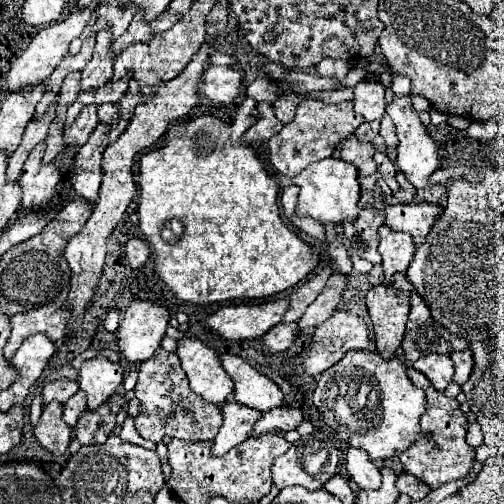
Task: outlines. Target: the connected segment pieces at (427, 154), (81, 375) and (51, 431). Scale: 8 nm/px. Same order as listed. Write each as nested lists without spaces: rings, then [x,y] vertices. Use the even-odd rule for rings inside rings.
[[[394,94],[392,102],[386,104],[386,114],[392,118],[392,122],[394,122],[394,126],[396,126],[396,136],[398,136],[398,140],[400,140],[400,144],[398,144],[398,148],[396,148],[396,150],[398,150],[398,158],[396,158],[398,168],[400,168],[400,170],[406,174],[406,178],[416,186],[416,192],[418,192],[418,196],[420,196],[422,200],[440,204],[440,202],[446,198],[448,188],[446,188],[446,186],[432,186],[432,188],[426,186],[428,176],[430,176],[430,174],[438,168],[438,164],[440,164],[440,160],[438,160],[438,146],[436,146],[436,142],[426,134],[424,124],[420,122],[418,114],[416,114],[414,108],[412,108],[410,96],[398,96],[398,94]]]
[[[98,354],[86,360],[78,372],[78,384],[88,394],[88,408],[96,410],[104,400],[108,400],[122,382],[124,368],[120,362],[112,362]]]
[[[50,402],[44,406],[42,416],[38,420],[38,426],[34,428],[34,434],[46,450],[54,454],[64,454],[70,446],[72,428],[62,420],[62,404]]]

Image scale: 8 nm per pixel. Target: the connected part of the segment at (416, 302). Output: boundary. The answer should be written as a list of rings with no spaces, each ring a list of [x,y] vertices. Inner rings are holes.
[[[412,292],[410,302],[412,302],[412,310],[410,310],[410,316],[408,316],[408,322],[406,322],[406,330],[412,330],[412,328],[424,324],[430,318],[428,306],[424,304],[424,300],[416,292]]]

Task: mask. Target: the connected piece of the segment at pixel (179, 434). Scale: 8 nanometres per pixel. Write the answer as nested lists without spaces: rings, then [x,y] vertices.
[[[158,348],[158,352],[150,360],[140,364],[138,374],[140,376],[138,376],[138,384],[134,392],[136,392],[136,398],[140,400],[142,412],[134,418],[134,424],[136,424],[138,434],[144,440],[150,440],[154,444],[162,442],[164,436],[180,438],[188,442],[214,440],[222,422],[220,408],[214,404],[208,404],[204,398],[196,396],[190,390],[188,376],[184,374],[176,352],[166,352]]]

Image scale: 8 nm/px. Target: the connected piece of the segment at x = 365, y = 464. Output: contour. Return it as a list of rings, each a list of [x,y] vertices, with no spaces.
[[[352,446],[346,448],[346,468],[348,468],[348,474],[352,476],[352,480],[360,488],[380,488],[380,484],[382,484],[380,470],[368,458],[368,454],[364,450],[356,450]]]

